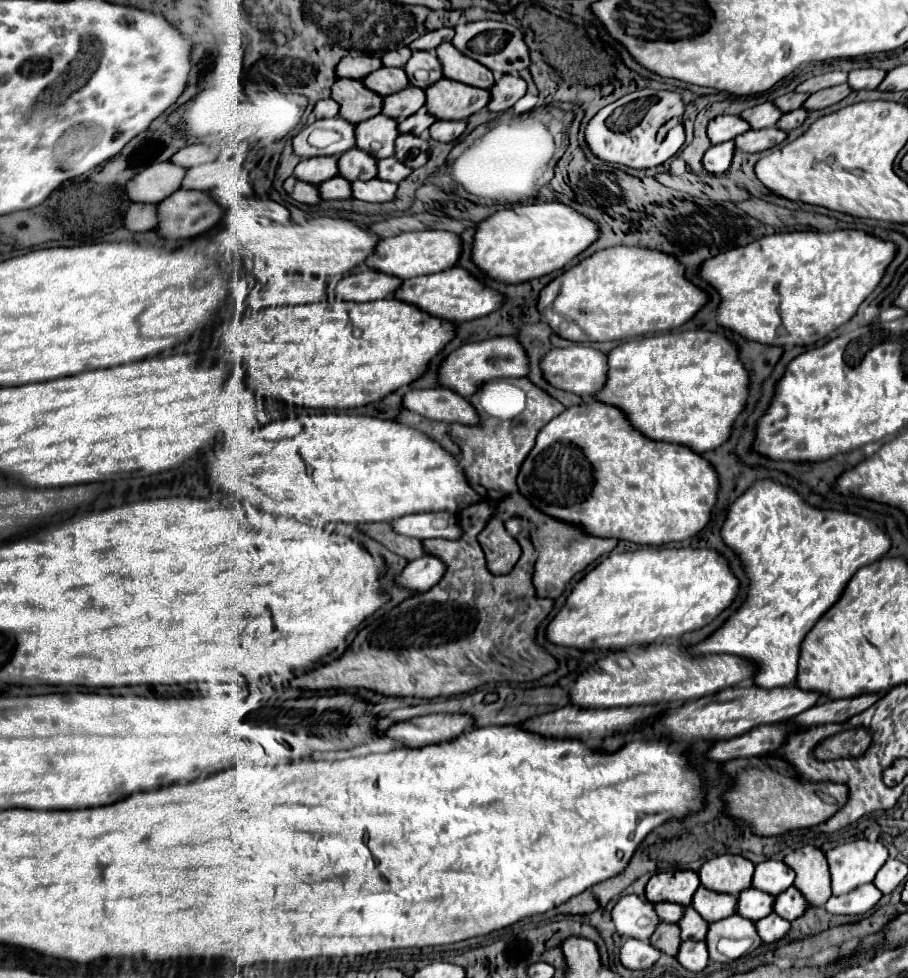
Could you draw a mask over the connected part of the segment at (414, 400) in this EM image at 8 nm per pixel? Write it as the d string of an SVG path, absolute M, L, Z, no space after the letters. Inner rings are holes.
M433 388L433 390L411 390L405 394L403 404L407 410L417 412L425 418L447 422L447 424L479 424L479 414L473 404L451 388Z

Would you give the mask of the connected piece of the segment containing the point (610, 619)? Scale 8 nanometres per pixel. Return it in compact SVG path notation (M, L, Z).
M641 548L641 550L635 550L635 552L611 554L601 564L597 564L583 580L579 580L575 584L573 592L567 598L567 604L561 608L561 612L547 626L547 638L555 644L561 644L561 646L575 646L575 648L587 648L587 650L591 650L591 648L611 648L611 646L615 646L615 648L633 648L633 646L641 646L641 644L647 644L647 642L653 642L653 640L681 636L689 630L697 630L697 628L707 626L709 622L713 622L723 610L727 610L735 602L739 590L741 590L739 578L731 572L729 562L717 550L705 550L705 548L697 548L697 550L693 550L693 548Z

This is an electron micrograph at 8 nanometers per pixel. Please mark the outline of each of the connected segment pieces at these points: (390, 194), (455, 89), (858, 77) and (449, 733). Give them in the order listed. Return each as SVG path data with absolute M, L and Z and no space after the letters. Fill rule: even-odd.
M379 178L367 182L353 182L351 188L353 188L353 196L365 202L389 202L395 198L397 192L397 184Z
M441 78L425 90L425 108L439 120L467 120L475 112L483 110L491 96L489 90L471 88L447 78Z
M861 68L861 70L849 72L847 82L853 90L875 90L883 82L885 74L887 72L879 70L879 68Z
M429 714L413 718L409 722L391 724L383 736L391 740L405 740L409 748L419 748L453 740L473 726L475 720L471 714Z

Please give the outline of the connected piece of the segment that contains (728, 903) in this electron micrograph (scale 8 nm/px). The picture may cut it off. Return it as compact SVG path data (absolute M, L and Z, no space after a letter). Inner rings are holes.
M703 886L695 892L691 904L707 922L717 922L717 920L723 920L737 912L737 896L719 894L719 892L707 890Z

